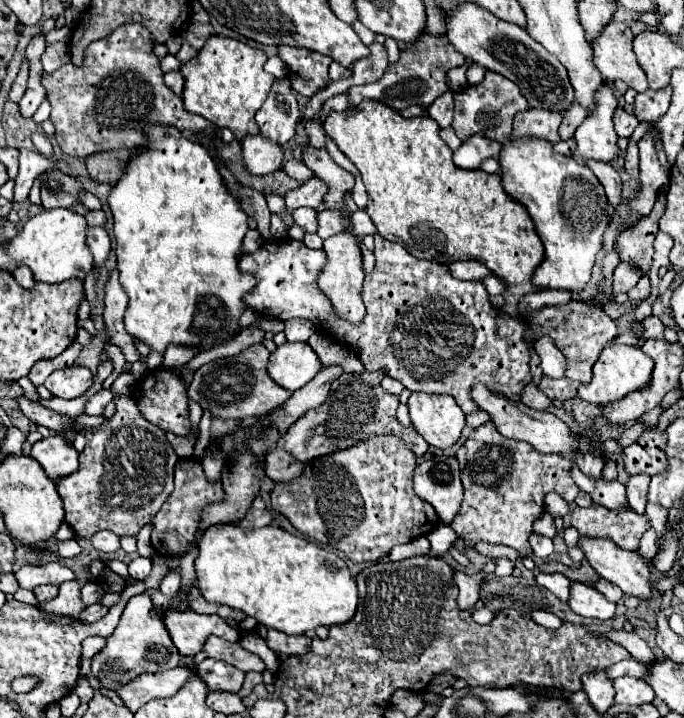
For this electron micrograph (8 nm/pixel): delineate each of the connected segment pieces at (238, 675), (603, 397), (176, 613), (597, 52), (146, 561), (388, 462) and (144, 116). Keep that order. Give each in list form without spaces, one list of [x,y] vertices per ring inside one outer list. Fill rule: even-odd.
[[[206,658],[198,664],[200,678],[208,684],[210,690],[224,690],[224,692],[238,692],[244,684],[244,672],[226,664],[222,660]]]
[[[608,344],[600,356],[598,362],[594,364],[594,376],[588,384],[582,384],[578,388],[578,396],[584,398],[590,404],[608,404],[616,398],[626,396],[628,392],[634,392],[638,388],[646,388],[646,382],[650,380],[650,372],[654,368],[654,360],[646,356],[638,346],[628,346],[628,344]]]
[[[168,608],[162,614],[164,626],[170,632],[170,638],[174,642],[174,646],[178,648],[178,652],[182,656],[194,656],[202,650],[204,640],[210,634],[216,634],[228,642],[236,642],[240,638],[240,632],[236,628],[232,628],[230,624],[226,624],[220,616],[212,614],[198,614],[192,612],[190,608],[186,610],[172,610]]]
[[[610,22],[594,38],[594,64],[606,80],[624,80],[636,92],[648,88],[646,74],[632,52],[632,30],[624,22]]]
[[[138,556],[138,558],[134,558],[134,560],[128,564],[128,572],[130,572],[130,576],[136,578],[136,580],[146,580],[146,578],[150,576],[152,568],[154,568],[152,556],[150,556],[150,558]]]
[[[374,436],[362,444],[346,450],[338,450],[306,462],[304,472],[294,482],[278,482],[270,494],[272,510],[280,512],[290,524],[306,536],[316,538],[344,552],[352,562],[376,562],[390,554],[398,544],[406,544],[422,534],[428,534],[438,524],[436,512],[428,502],[418,498],[412,490],[412,474],[416,468],[414,452],[396,436]],[[288,494],[288,504],[280,502],[280,496]]]
[[[122,24],[108,38],[92,42],[86,48],[84,66],[74,66],[72,62],[64,64],[52,74],[44,74],[44,88],[48,92],[48,100],[52,104],[50,120],[56,128],[54,138],[60,150],[68,156],[86,158],[94,152],[104,150],[124,150],[124,148],[144,148],[148,142],[146,128],[150,126],[172,126],[188,132],[202,132],[204,128],[216,132],[216,124],[210,120],[186,112],[182,98],[176,96],[162,80],[162,70],[158,66],[158,58],[152,54],[154,42],[150,40],[150,32],[140,24]]]

